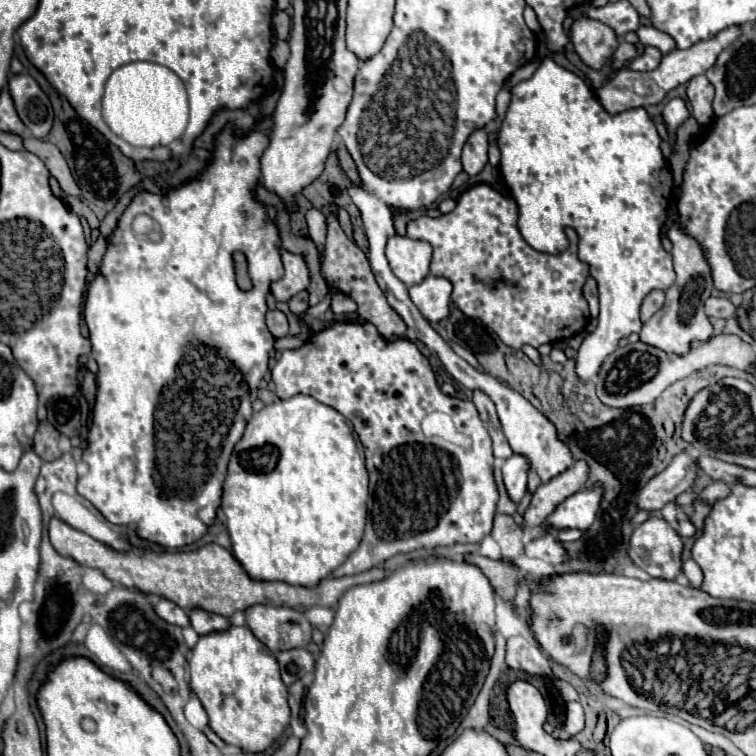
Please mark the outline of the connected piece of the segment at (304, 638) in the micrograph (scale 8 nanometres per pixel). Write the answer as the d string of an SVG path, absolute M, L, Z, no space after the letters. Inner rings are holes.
M256 604L246 608L244 616L246 626L272 652L304 648L312 640L312 624L300 610Z

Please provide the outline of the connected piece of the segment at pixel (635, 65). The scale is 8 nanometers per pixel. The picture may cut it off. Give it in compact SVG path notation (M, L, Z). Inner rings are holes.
M644 46L644 52L630 62L630 70L638 70L638 72L654 70L654 68L658 68L660 60L662 60L662 52L658 48Z

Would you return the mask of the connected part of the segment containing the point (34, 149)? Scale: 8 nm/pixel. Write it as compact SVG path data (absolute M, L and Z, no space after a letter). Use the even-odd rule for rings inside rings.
M26 138L24 140L24 148L32 154L36 154L44 164L46 168L50 170L50 174L60 182L62 190L70 196L82 196L82 192L78 190L78 184L74 182L72 174L70 174L70 168L64 160L64 156L60 154L60 150L50 144L50 142L44 142L44 140L38 140L38 138Z

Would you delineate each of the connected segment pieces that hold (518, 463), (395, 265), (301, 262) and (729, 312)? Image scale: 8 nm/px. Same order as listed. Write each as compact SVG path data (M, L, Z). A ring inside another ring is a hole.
M512 454L502 466L502 476L504 476L508 496L514 502L520 502L520 498L526 494L528 472L530 472L530 462L526 462L522 454Z
M394 234L388 238L386 256L392 272L406 284L418 284L430 272L432 246L422 240L412 240L408 236Z
M282 250L282 262L284 262L284 276L276 280L270 286L270 290L276 300L290 300L292 296L310 286L310 272L302 254L290 254Z
M710 296L706 300L706 314L710 318L724 318L724 320L728 320L728 318L734 316L734 312L736 312L736 308L734 308L734 304L728 298L712 298Z

